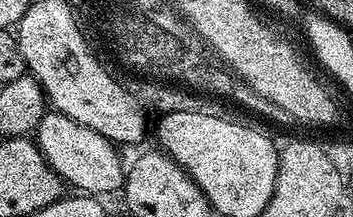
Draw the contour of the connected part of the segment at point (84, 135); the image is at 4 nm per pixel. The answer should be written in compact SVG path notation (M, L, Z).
M46 112L37 125L35 141L47 164L51 164L66 187L73 189L74 186L77 189L74 191L85 196L106 196L124 187L127 166L117 155L118 147L99 132L87 128L87 124L79 124L66 114Z

